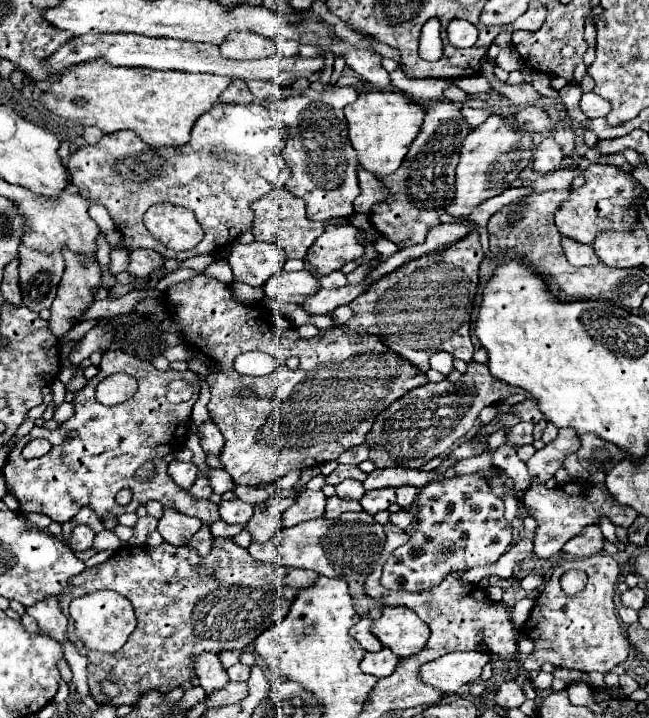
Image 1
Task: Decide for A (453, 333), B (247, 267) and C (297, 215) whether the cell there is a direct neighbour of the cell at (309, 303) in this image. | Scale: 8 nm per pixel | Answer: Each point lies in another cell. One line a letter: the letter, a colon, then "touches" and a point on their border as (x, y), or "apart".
A: touches (360, 294)
B: apart
C: apart

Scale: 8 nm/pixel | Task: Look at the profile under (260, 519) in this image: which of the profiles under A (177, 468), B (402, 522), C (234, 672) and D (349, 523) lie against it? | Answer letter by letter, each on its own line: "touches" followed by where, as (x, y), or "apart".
A: apart
B: apart
C: apart
D: touches (269, 539)

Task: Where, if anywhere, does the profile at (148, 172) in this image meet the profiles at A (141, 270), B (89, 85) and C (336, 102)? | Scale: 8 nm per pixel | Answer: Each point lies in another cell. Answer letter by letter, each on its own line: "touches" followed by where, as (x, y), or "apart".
A: touches (150, 249)
B: touches (162, 146)
C: touches (285, 141)

